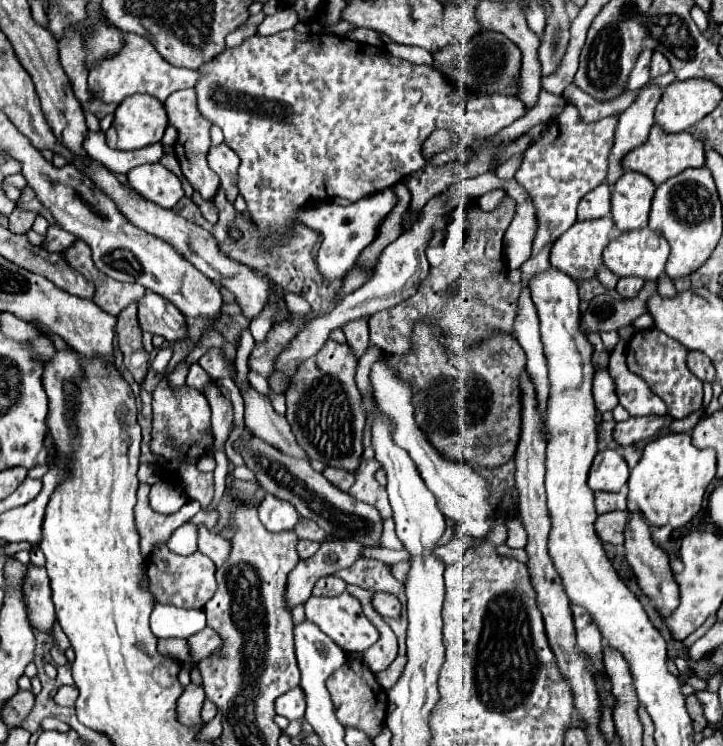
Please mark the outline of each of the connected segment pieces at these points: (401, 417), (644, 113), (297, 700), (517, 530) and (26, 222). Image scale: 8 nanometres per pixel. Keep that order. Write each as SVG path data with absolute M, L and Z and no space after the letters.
M378 360L372 366L370 382L374 388L376 400L380 404L380 410L384 414L388 414L388 418L396 426L394 428L396 444L400 448L408 450L424 484L438 498L440 510L444 510L444 516L448 516L456 522L456 538L464 536L464 534L472 536L472 538L484 536L484 532L488 532L488 520L492 518L492 512L496 512L496 508L490 506L486 500L488 498L488 482L480 474L476 474L474 468L468 466L466 462L446 460L426 442L426 436L420 432L420 428L416 428L416 422L414 422L414 408L410 404L410 388L406 382L400 382L400 378L386 366L386 360Z
M644 88L638 96L638 100L626 108L620 118L614 132L614 144L610 148L608 156L608 174L606 182L612 186L622 174L622 158L646 142L648 132L654 124L654 108L662 96L660 88Z
M294 688L294 690L288 690L286 694L282 694L278 700L276 700L276 714L278 716L284 716L288 718L290 722L292 720L300 720L304 718L304 692L300 692L300 688Z
M516 516L516 518L512 518L512 528L508 528L508 540L506 540L506 544L510 546L510 548L524 548L526 546L526 530L522 528L522 522L520 522L520 518Z
M14 208L14 212L8 216L10 218L10 230L16 232L16 234L24 234L32 228L34 220L36 220L36 212L30 212L30 210L20 210L20 208Z

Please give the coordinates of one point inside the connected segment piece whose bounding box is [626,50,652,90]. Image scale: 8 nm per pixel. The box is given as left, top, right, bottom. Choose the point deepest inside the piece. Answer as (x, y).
(641, 74)

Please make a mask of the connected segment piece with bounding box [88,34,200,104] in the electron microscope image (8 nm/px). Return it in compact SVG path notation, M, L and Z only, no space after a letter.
M128 34L126 46L122 48L122 52L112 56L112 60L104 60L104 64L100 64L100 68L94 68L94 72L90 72L88 90L90 90L92 98L102 100L104 104L120 104L124 98L128 98L132 94L150 94L156 100L166 102L166 98L172 92L182 90L182 88L192 88L198 78L200 76L192 70L168 64L154 50L154 46L148 44L148 40L144 40L142 36Z

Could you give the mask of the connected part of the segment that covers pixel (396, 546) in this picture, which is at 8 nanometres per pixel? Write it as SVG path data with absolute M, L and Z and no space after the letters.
M392 518L384 520L382 540L380 540L378 548L392 548L392 550L402 550L402 542L396 538L396 532L394 532L394 520L392 520Z

